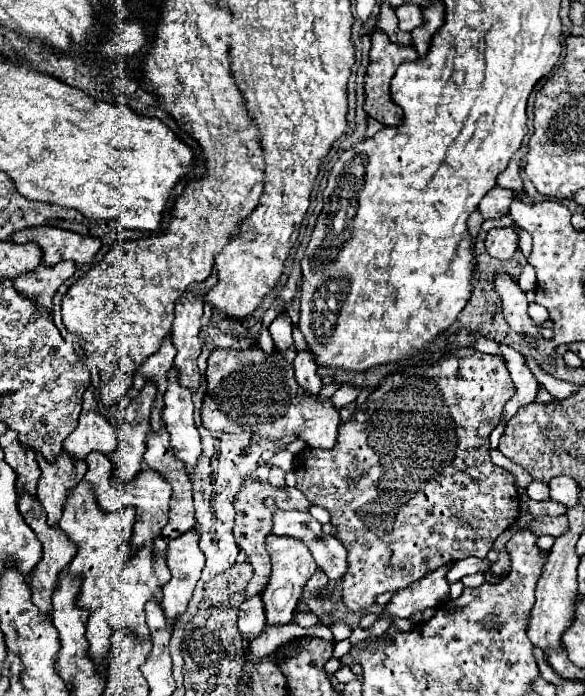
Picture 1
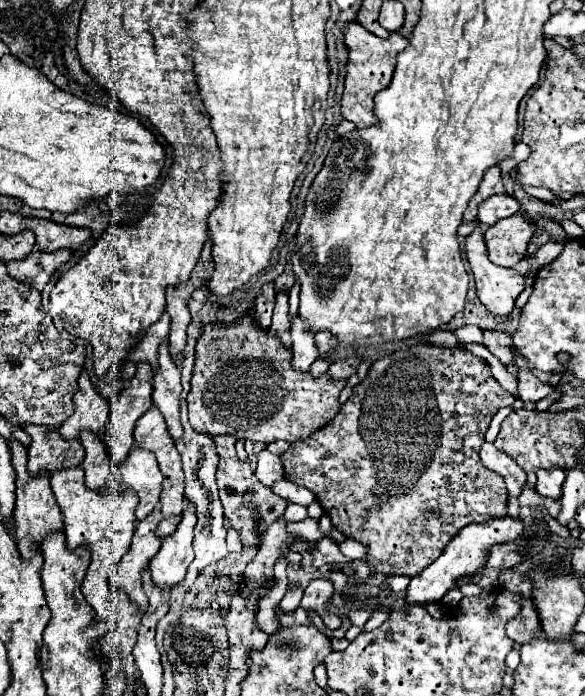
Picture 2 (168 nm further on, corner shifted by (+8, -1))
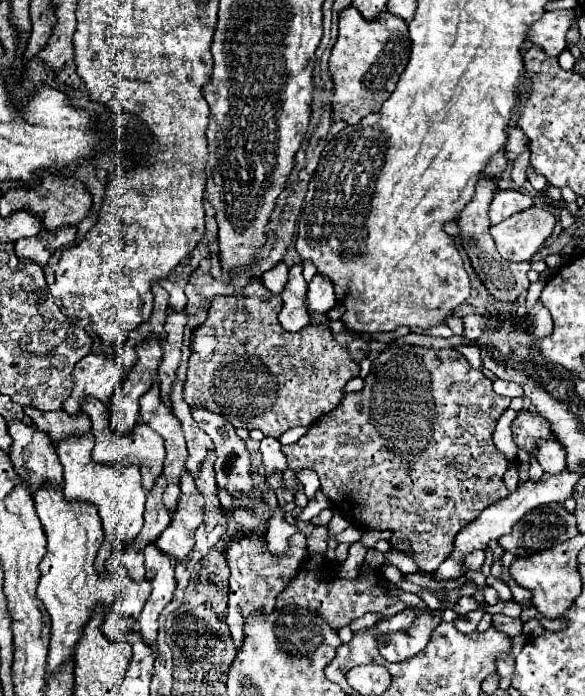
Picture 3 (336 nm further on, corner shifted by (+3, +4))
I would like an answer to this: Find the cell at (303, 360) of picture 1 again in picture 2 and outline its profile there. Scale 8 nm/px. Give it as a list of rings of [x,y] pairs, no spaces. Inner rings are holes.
[[[292,319],[292,369],[296,371],[308,371],[310,365],[318,359],[314,337],[306,335],[306,327],[302,327],[302,319]]]

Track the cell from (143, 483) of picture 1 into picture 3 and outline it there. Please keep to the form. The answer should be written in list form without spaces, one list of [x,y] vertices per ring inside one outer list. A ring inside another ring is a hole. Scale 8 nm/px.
[[[87,398],[81,404],[83,404],[81,410],[93,422],[91,432],[95,436],[95,448],[93,448],[95,462],[99,462],[99,464],[119,464],[119,466],[131,466],[131,464],[141,466],[143,486],[145,486],[145,490],[151,490],[151,484],[155,484],[155,478],[163,470],[163,460],[165,460],[163,438],[151,426],[143,426],[143,422],[135,424],[135,428],[129,434],[121,434],[121,432],[117,434],[117,430],[113,430],[111,424],[109,424],[109,410],[105,408],[103,402],[99,402],[97,398]]]

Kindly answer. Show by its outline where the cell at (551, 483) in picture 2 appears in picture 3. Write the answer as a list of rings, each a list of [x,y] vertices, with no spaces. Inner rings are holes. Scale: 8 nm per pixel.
[[[555,436],[541,438],[535,446],[537,446],[535,456],[537,456],[537,460],[539,460],[539,464],[543,466],[545,472],[549,472],[549,474],[563,472],[563,468],[567,466],[565,464],[565,448]]]

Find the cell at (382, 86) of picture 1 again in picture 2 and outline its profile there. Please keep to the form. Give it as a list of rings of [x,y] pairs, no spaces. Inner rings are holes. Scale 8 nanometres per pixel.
[[[352,21],[346,27],[344,43],[348,47],[348,65],[346,65],[346,85],[342,95],[342,115],[344,119],[356,123],[358,129],[364,129],[378,123],[378,117],[374,115],[374,95],[390,83],[396,67],[396,55],[406,49],[408,39],[404,39],[400,33],[390,33],[390,39],[380,39],[374,33],[366,31],[360,23]]]

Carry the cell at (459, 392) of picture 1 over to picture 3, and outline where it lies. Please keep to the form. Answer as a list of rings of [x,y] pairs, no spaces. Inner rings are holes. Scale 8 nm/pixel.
[[[389,346],[379,354],[377,360],[373,360],[373,366],[365,378],[363,390],[345,394],[343,400],[339,402],[339,406],[335,410],[331,410],[329,414],[321,416],[297,444],[283,446],[283,454],[287,456],[291,470],[311,468],[317,472],[317,476],[321,480],[321,490],[329,496],[329,500],[335,506],[341,506],[343,516],[349,518],[353,526],[357,526],[361,530],[391,530],[391,534],[393,534],[389,538],[391,546],[397,546],[399,540],[409,540],[413,554],[415,554],[413,560],[417,562],[417,566],[425,572],[431,570],[431,574],[433,574],[439,568],[439,564],[453,552],[453,542],[455,542],[455,536],[459,534],[459,530],[463,526],[467,526],[469,522],[473,522],[487,506],[495,504],[497,500],[501,500],[509,494],[509,490],[503,484],[503,474],[507,470],[507,458],[493,444],[495,424],[497,424],[499,416],[509,408],[509,402],[511,402],[511,398],[495,394],[491,388],[491,380],[487,380],[479,370],[475,370],[467,362],[467,358],[461,356],[453,348],[431,350],[431,348],[421,348],[421,346]]]

